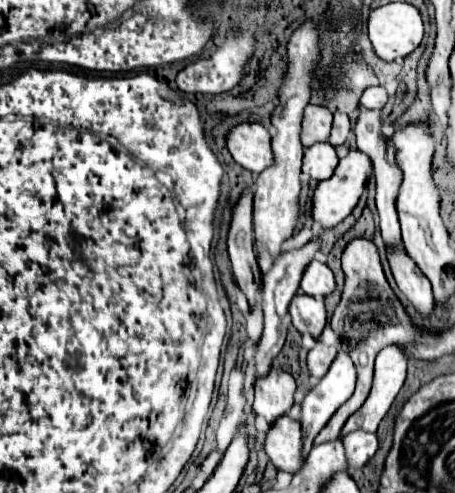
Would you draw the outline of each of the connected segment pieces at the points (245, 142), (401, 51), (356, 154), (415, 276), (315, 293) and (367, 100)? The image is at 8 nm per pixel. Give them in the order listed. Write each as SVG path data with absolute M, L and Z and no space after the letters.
M242 123L236 125L230 133L228 133L228 151L232 153L234 161L238 165L242 165L244 169L260 175L266 167L274 165L274 153L272 153L272 143L270 143L270 133L266 127L262 127L260 123Z
M388 3L370 13L368 33L376 55L384 61L396 61L420 47L424 21L414 5Z
M352 149L344 159L340 159L340 165L336 167L334 175L328 181L320 181L316 191L314 191L314 205L312 205L312 217L320 223L324 223L326 227L334 227L336 223L344 221L352 209L356 207L358 199L362 197L362 193L368 187L368 181L372 177L372 163L368 155L362 155L362 151Z
M390 249L388 261L400 291L406 295L412 307L424 317L432 315L434 311L432 287L430 287L430 281L416 267L416 263L406 255L406 251L400 251L400 249Z
M312 261L304 271L300 287L310 297L326 297L336 289L334 273L328 265L324 265L320 261Z
M378 85L378 87L368 87L368 89L364 91L362 99L360 99L360 105L362 105L362 107L374 109L374 111L382 109L386 103L388 103L388 93L386 93L386 89L384 89L382 85Z

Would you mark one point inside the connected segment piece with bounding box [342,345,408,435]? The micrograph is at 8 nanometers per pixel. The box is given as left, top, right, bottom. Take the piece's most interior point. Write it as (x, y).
(391, 363)

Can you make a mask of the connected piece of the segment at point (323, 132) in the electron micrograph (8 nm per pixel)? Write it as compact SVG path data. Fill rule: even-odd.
M308 105L304 109L302 133L300 133L304 147L310 147L312 143L328 141L330 129L332 129L332 113L328 109L316 105Z

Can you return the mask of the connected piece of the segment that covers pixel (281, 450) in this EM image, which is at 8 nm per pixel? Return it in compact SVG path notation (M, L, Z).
M280 417L266 435L266 453L270 461L280 471L298 473L304 467L304 451L302 451L302 429L290 417Z

